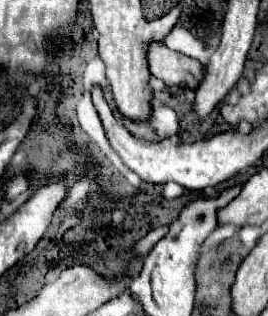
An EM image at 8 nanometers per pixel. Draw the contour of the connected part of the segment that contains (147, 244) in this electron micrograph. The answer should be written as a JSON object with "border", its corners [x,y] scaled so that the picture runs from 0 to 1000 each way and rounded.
{"border":[[[623,718],[571,725],[556,744],[541,744],[541,750],[504,775],[504,801],[519,801],[519,807],[556,807],[556,794],[571,788],[571,775],[608,750],[616,731],[623,731]]]}

